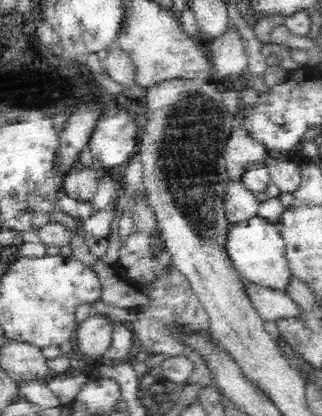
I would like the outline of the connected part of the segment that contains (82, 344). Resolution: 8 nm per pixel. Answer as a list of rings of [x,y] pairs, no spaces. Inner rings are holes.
[[[94,313],[77,326],[78,349],[99,363],[112,341],[114,322],[107,316]]]

